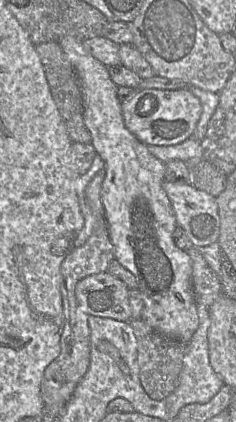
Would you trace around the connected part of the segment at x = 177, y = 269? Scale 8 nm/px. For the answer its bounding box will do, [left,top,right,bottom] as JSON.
[58,35,199,343]

